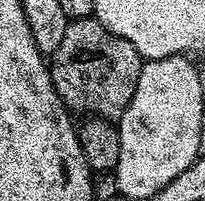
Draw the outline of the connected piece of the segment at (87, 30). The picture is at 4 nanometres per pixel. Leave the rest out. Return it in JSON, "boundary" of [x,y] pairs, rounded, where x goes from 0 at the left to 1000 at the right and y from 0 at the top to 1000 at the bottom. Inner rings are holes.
{"boundary":[[[449,80],[337,109],[307,214],[268,234],[229,318],[268,453],[341,567],[580,592],[668,448],[698,289],[620,194],[522,154]]]}

